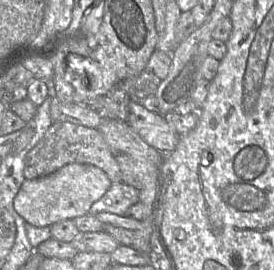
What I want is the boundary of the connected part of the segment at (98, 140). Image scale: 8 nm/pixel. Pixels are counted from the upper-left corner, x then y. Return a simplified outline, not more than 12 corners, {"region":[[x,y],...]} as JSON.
{"region":[[53,122],[25,155],[24,177],[70,163],[101,168],[122,182],[102,133]]}

